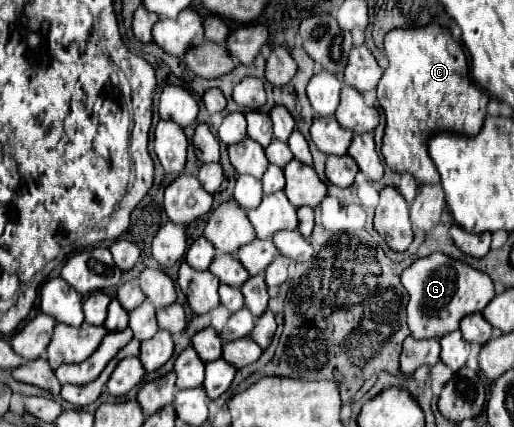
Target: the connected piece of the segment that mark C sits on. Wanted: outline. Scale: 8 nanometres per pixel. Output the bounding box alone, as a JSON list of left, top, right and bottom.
[377,23,489,183]

